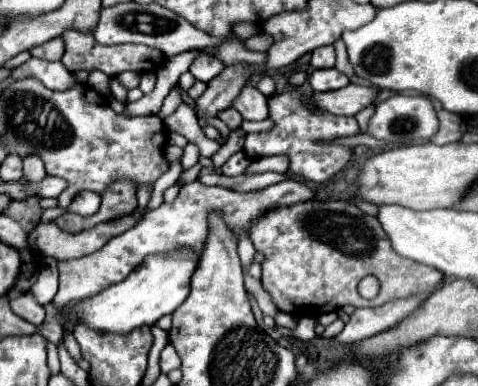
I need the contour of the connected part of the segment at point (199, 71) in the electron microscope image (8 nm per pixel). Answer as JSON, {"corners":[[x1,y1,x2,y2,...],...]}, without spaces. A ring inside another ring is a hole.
{"corners":[[200,54,190,66,190,74,200,82,210,82,222,70,224,70,224,64,218,58,212,58,212,56,206,56,206,54]]}

